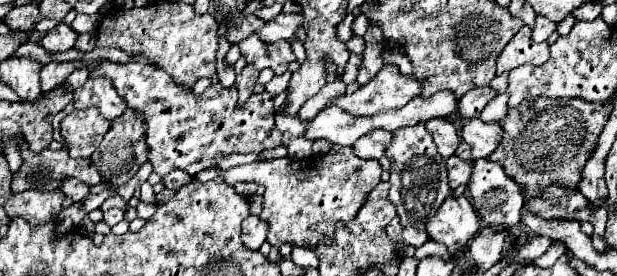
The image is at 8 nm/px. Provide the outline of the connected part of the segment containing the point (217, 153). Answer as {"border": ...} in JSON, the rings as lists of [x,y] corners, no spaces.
{"border":[[[105,59],[91,69],[89,79],[97,77],[111,79],[115,91],[127,101],[127,107],[141,113],[147,125],[145,143],[149,145],[149,161],[159,177],[169,175],[173,169],[183,169],[195,177],[223,155],[261,153],[263,149],[277,147],[281,141],[281,133],[275,127],[273,95],[267,91],[253,93],[253,97],[237,109],[235,87],[223,89],[215,85],[201,97],[195,97],[193,93],[181,93],[181,89],[169,81],[167,73],[161,73],[161,69],[149,63],[123,65]]]}

